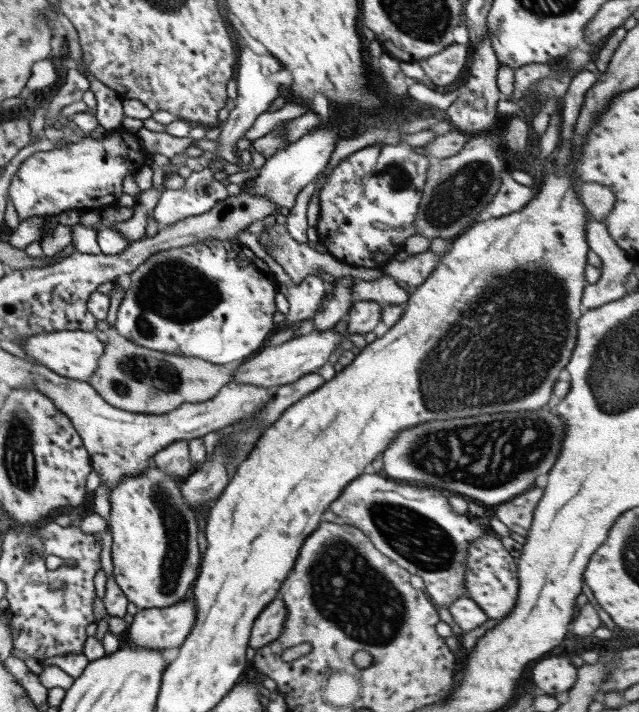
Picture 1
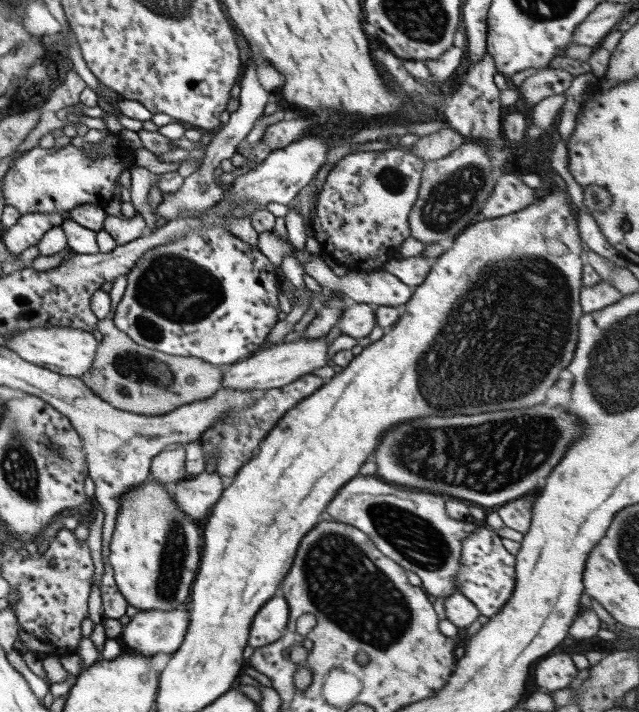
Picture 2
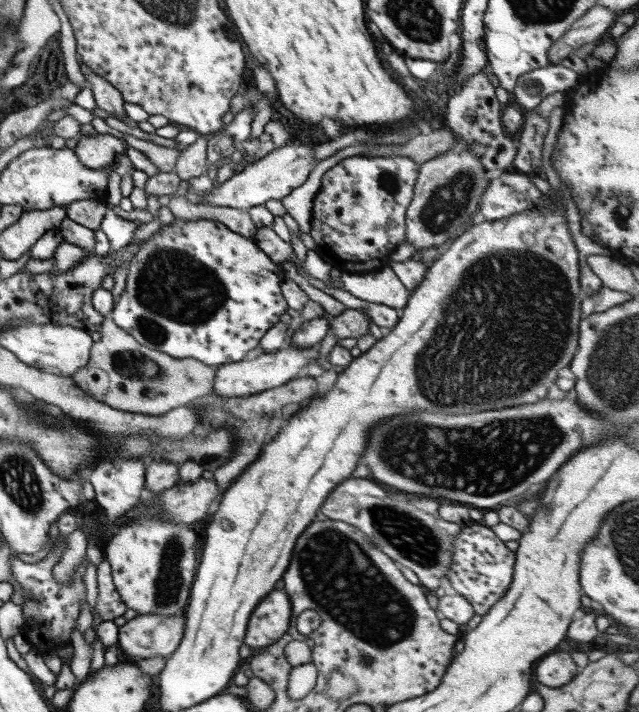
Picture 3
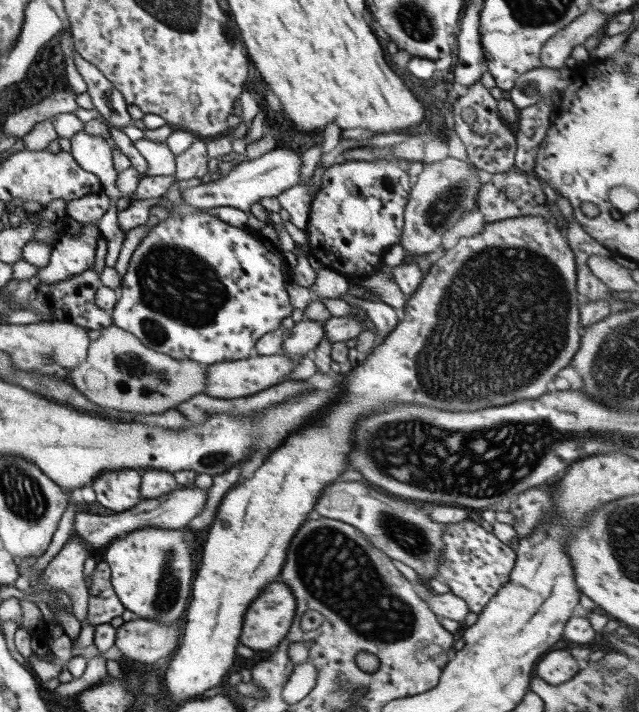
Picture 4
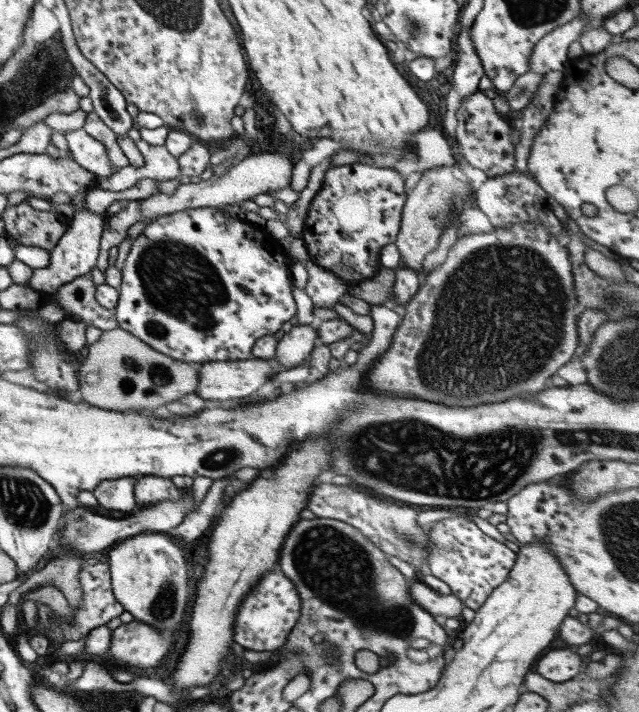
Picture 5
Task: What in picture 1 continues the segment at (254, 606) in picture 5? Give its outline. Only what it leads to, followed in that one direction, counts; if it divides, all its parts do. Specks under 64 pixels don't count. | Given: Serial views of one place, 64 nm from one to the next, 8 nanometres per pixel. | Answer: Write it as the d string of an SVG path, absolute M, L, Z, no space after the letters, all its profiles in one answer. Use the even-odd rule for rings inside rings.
M277 597L266 605L253 622L248 639L248 646L253 649L275 641L283 631L286 609Z

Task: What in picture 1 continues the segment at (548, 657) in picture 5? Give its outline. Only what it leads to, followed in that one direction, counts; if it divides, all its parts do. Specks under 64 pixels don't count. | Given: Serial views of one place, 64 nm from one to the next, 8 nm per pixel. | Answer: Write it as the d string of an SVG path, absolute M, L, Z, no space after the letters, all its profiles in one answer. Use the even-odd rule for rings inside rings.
M551 656L534 663L531 680L541 693L553 696L556 692L567 691L573 686L576 669L567 658Z

